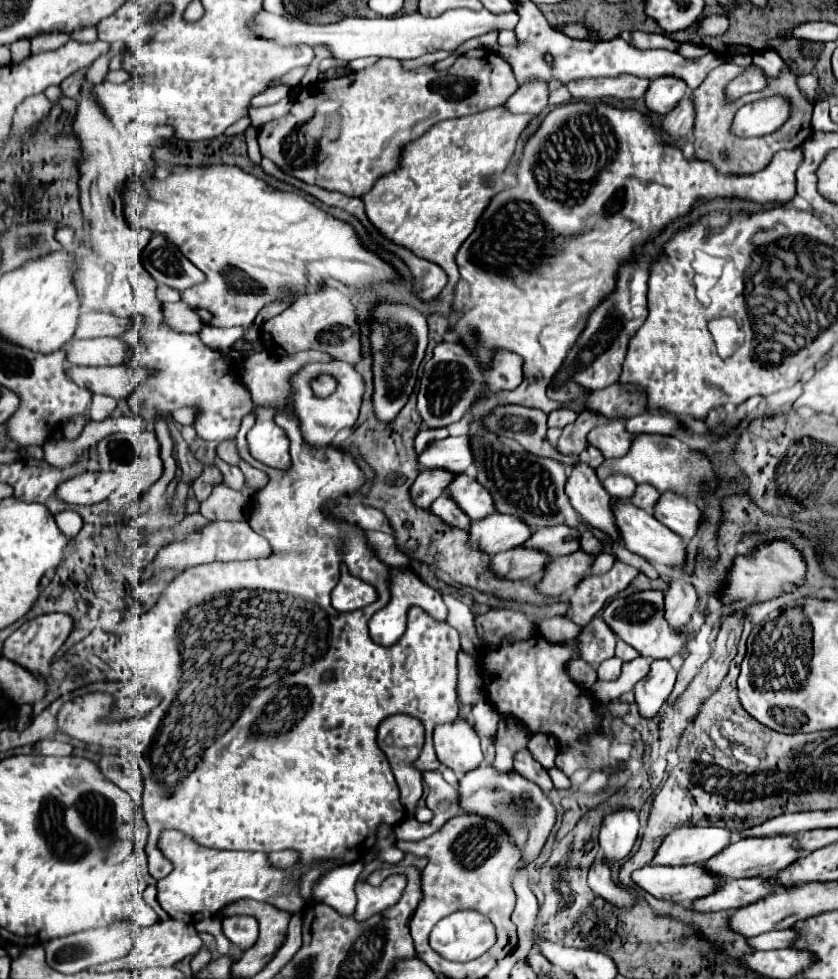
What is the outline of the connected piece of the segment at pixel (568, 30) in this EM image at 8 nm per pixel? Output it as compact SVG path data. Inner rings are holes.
M565 25L559 31L563 31L569 37L575 37L575 39L593 39L593 41L597 41L597 37L591 31L587 31L583 25Z

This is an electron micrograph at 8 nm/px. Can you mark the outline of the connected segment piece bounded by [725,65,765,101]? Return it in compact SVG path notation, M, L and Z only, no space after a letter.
M749 65L749 69L739 79L735 79L727 85L725 97L727 97L727 101L737 101L739 97L743 97L751 91L761 91L763 87L765 87L765 73L759 67Z

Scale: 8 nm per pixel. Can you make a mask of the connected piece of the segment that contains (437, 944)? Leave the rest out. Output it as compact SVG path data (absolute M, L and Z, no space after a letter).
M457 911L433 929L433 949L449 961L473 961L495 943L497 935L489 917L477 911Z

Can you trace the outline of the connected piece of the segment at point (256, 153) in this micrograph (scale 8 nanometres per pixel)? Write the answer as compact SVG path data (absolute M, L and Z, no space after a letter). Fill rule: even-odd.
M250 125L245 131L245 140L247 143L249 158L251 161L255 161L255 163L259 163L259 161L261 161L261 153L257 136L257 130L252 125Z

